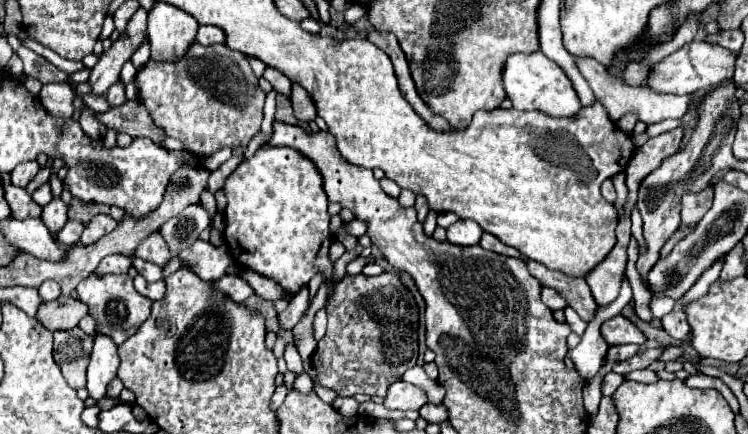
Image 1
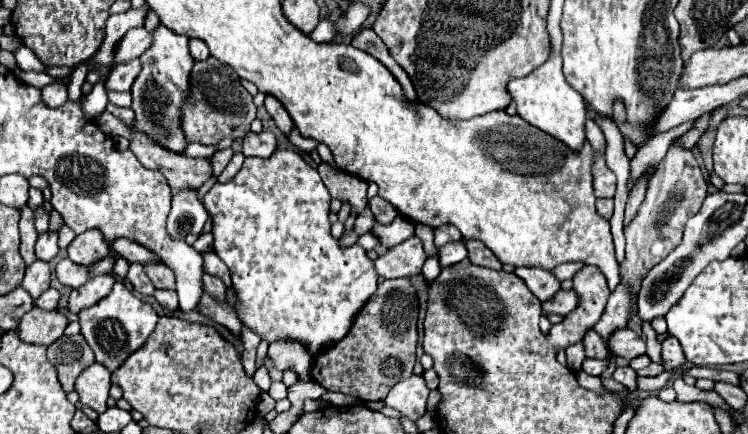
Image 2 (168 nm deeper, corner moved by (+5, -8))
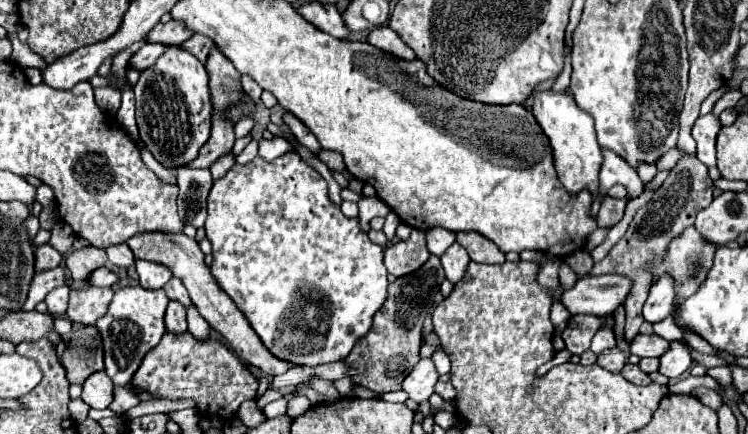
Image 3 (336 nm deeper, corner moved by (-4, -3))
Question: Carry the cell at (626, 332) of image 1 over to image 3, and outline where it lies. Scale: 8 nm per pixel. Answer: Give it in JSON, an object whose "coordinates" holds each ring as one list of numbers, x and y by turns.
{"coordinates":[[641,333,629,343,631,353,639,357,661,357,663,351,667,351,667,345,669,341,659,335,641,335]]}

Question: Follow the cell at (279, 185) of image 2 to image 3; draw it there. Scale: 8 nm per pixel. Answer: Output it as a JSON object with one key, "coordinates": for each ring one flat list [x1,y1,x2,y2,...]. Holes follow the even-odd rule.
{"coordinates":[[289,151,281,157,277,157,275,161,265,161,263,157,257,155,251,163,233,165,225,177,217,179,209,193,209,215,205,221,205,231,207,231,207,239,213,243,213,259,215,261,211,265,211,273,217,277,217,283,221,283,223,291,235,301,239,311,245,313,247,321,253,325,255,333,261,337,265,347,275,357,279,357,283,361,297,363,297,365,311,365,311,367,321,365,321,363,343,361,349,355,349,351,353,349,353,345,357,343,357,339,361,339,361,335,365,335,369,331,373,315,381,309,381,305,387,297,387,269,383,265,383,247,375,245,367,237,367,233,359,229,357,219,347,219,341,213,341,209,329,201,327,181,311,165,307,165,295,151],[309,293,315,293,319,297,319,301,327,301,327,303,317,303]]}

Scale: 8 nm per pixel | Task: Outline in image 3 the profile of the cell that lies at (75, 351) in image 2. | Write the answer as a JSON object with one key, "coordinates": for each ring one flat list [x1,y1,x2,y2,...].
{"coordinates":[[93,325,73,331,63,353,63,367,71,383,83,385,91,373,103,369,103,347,97,341,101,341,101,335]]}

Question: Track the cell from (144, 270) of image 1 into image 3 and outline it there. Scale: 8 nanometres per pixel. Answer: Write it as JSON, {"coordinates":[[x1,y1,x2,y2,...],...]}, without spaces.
{"coordinates":[[135,261,135,267,137,267,141,287,145,289,161,289,173,277,173,273,167,267,161,267,159,263]]}

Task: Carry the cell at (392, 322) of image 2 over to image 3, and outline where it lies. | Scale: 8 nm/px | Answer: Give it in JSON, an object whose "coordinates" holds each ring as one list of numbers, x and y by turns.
{"coordinates":[[431,255,429,261,415,273,399,277,389,285,387,299,383,307,375,313,371,331,357,341,357,345,345,359,345,365,349,369,347,375,355,385,363,385,379,395,401,389,401,381,405,379,405,375,409,375,409,371,413,371,413,367,419,363,423,321,433,305,435,289,441,283,439,267,441,267,439,257]]}

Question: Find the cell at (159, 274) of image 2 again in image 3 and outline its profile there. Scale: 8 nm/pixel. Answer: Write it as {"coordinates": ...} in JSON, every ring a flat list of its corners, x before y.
{"coordinates":[[171,277,163,289,165,289,165,293,167,293,167,297,169,297,169,299,177,299,177,301,179,301,179,303,183,303,185,307,189,307,191,297,189,297,189,293,187,293,187,289,185,289,185,285,183,285,183,281,181,281,181,279]]}

